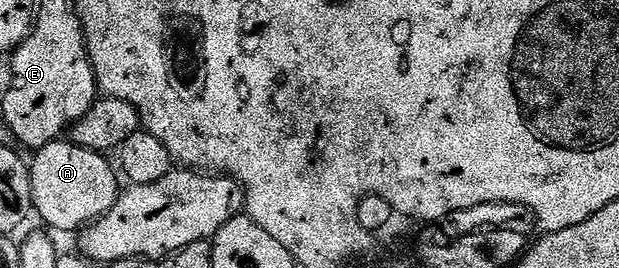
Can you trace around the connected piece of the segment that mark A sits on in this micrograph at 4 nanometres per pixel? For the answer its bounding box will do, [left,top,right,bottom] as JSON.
[28,139,120,233]

